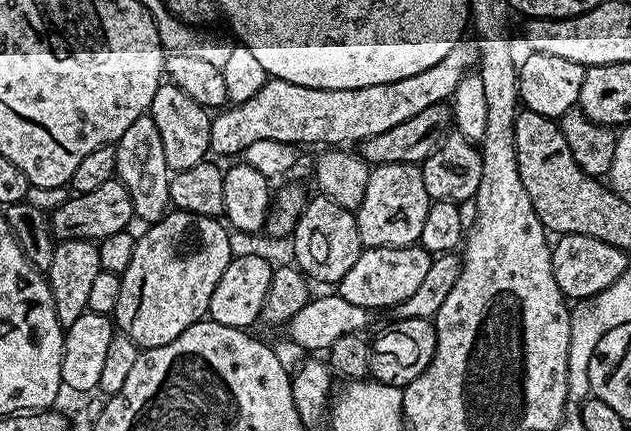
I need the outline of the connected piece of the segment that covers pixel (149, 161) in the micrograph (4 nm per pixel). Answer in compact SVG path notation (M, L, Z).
M145 113L133 124L125 136L114 143L115 147L115 177L129 192L133 200L135 218L143 224L158 222L164 214L168 213L171 206L169 184L171 183L172 170L165 164L165 147L161 144L161 132L157 132L157 124L151 119L150 113Z

